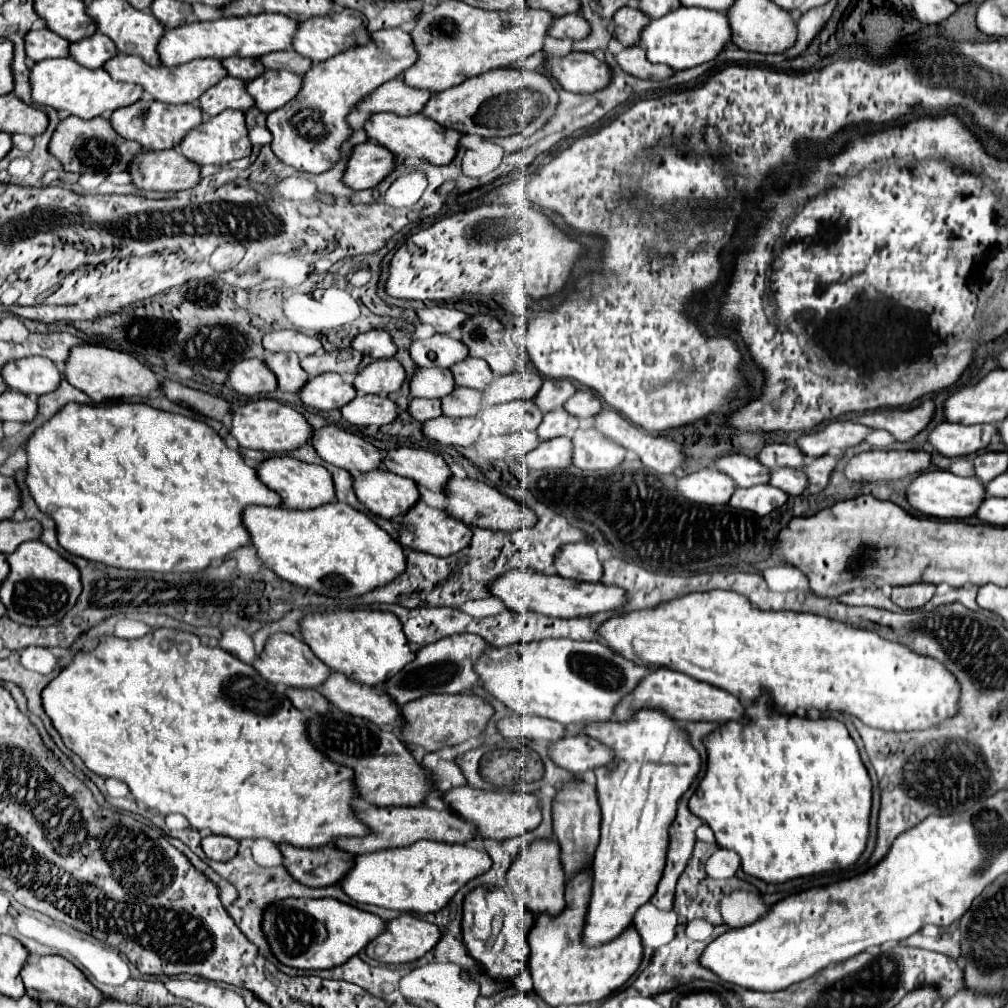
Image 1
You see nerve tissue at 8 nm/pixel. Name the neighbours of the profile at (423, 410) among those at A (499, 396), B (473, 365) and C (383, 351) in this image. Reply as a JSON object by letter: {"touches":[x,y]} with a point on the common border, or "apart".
{"A":"apart","B":"apart","C":"apart"}

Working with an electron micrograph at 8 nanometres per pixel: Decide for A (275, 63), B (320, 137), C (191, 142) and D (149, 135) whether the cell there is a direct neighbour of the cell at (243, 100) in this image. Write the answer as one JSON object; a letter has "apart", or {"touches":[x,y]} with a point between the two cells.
{"A":"apart","B":"apart","C":{"touches":[224,111]},"D":{"touches":[201,109]}}

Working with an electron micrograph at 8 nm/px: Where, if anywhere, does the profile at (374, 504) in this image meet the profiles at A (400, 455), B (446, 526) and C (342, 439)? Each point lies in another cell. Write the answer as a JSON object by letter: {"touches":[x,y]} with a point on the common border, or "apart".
{"A":{"touches":[399,475]},"B":{"touches":[410,507]},"C":{"touches":[367,470]}}

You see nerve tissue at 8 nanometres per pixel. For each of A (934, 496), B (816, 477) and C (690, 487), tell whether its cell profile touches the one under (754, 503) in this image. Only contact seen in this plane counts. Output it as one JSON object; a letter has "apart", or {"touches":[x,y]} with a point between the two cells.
{"A":"apart","B":"apart","C":{"touches":[731,496]}}

